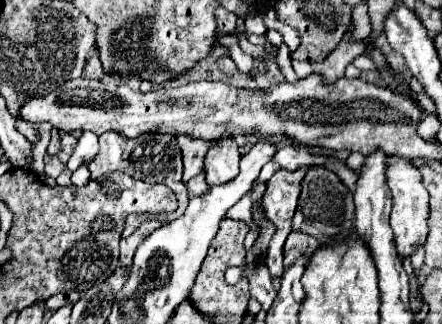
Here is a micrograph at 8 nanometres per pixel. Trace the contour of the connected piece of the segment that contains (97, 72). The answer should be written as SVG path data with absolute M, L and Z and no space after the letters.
M93 56L93 58L89 58L89 60L87 60L83 74L85 74L87 78L97 78L97 80L103 80L103 78L107 78L107 74L103 72L103 68L101 68L101 62L99 62L99 58L97 58L97 56Z

